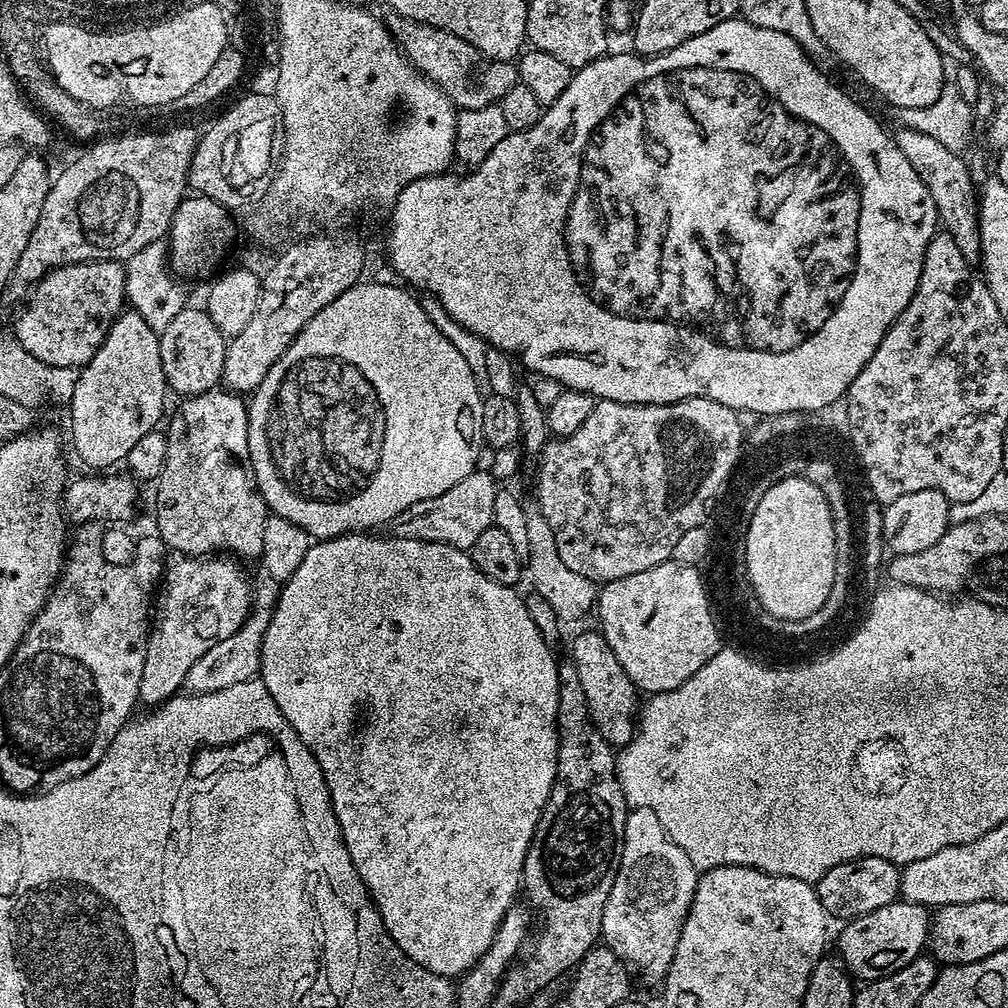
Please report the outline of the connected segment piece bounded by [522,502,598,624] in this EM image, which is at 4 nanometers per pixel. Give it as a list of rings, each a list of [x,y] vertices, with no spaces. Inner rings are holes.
[[[530,502],[522,510],[522,525],[526,536],[526,556],[528,561],[528,576],[532,578],[531,587],[540,596],[544,597],[558,616],[561,623],[574,622],[593,611],[598,599],[598,586],[595,581],[583,578],[570,567],[566,566],[562,558],[558,557],[557,547],[554,546],[554,538],[546,528],[545,516],[541,513],[539,505]]]

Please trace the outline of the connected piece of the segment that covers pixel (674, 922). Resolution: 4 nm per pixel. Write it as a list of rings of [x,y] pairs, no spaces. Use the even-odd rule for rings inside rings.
[[[632,808],[624,823],[616,877],[606,910],[602,910],[600,934],[607,948],[635,971],[637,968],[648,984],[659,985],[668,974],[697,879],[698,869],[666,834],[658,814],[649,808]]]

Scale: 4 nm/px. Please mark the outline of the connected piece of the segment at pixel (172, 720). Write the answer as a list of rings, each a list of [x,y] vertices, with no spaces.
[[[255,678],[241,682],[226,689],[214,690],[213,693],[177,694],[171,700],[159,705],[152,715],[152,760],[164,760],[164,768],[170,766],[170,760],[176,762],[188,756],[197,727],[196,715],[201,712],[202,726],[214,726],[214,730],[202,730],[202,734],[214,734],[210,740],[231,741],[232,736],[244,736],[248,728],[268,728],[268,732],[276,732],[280,736],[280,744],[284,744],[284,756],[288,756],[289,764],[297,764],[298,751],[308,751],[308,747],[298,738],[298,734],[286,722],[282,710],[270,698],[270,690],[266,690],[264,681]]]

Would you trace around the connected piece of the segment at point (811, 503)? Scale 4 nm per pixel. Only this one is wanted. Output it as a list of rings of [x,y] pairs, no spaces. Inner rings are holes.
[[[788,480],[764,496],[760,512],[752,520],[752,536],[746,541],[746,563],[752,568],[760,601],[771,612],[806,612],[808,604],[816,604],[816,596],[824,596],[834,585],[832,525],[828,524],[828,508],[824,508],[820,492],[800,484],[800,480]]]

